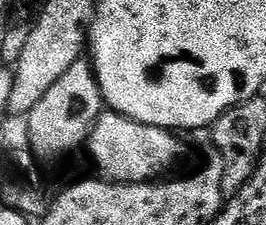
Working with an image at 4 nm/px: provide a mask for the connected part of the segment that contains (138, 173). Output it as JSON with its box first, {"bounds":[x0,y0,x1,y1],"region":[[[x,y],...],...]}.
{"bounds":[86,111,188,184],"region":[[[105,111],[92,125],[86,137],[86,152],[92,155],[103,179],[113,184],[147,184],[159,182],[184,160],[188,148],[175,131],[134,122],[122,114]]]}

